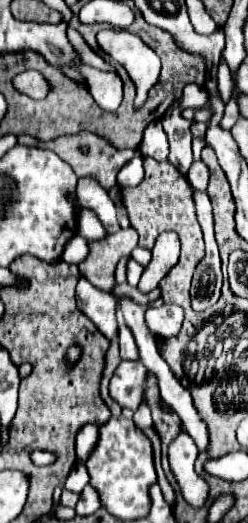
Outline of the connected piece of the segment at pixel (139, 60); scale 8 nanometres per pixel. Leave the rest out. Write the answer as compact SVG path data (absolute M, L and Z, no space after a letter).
M106 28L98 34L100 48L110 54L118 64L122 64L130 78L136 84L136 109L141 108L148 97L148 91L156 82L160 74L160 58L156 52L142 42L136 34L120 28Z

